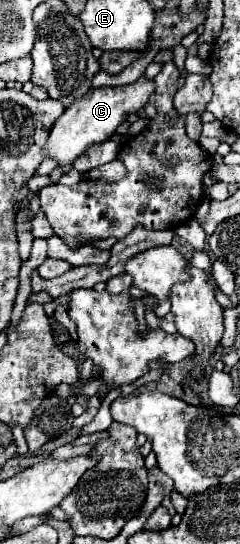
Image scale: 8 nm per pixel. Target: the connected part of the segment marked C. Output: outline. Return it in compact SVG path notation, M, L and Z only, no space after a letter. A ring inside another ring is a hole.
M140 77L138 81L134 81L130 85L90 89L84 97L76 99L64 111L64 115L56 121L54 129L50 131L48 143L46 143L46 155L56 157L60 167L70 165L88 145L106 141L116 131L116 127L126 121L126 117L130 113L136 113L138 109L142 109L148 103L152 93L154 93L154 81L146 79L146 77Z

